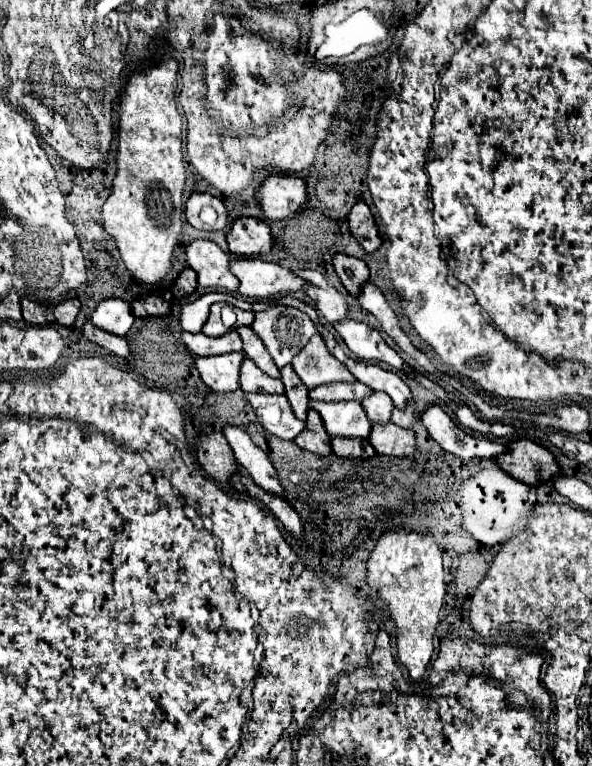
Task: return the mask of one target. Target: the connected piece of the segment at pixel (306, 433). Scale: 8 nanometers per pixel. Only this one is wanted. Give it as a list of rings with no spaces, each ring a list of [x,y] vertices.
[[[315,409],[307,411],[305,429],[295,437],[295,443],[315,455],[331,455],[331,437],[323,431],[323,421]]]

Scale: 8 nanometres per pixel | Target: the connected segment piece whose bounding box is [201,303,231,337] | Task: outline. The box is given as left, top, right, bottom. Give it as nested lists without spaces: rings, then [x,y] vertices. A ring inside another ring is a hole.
[[[215,303],[215,305],[211,305],[211,313],[209,313],[209,317],[207,317],[207,323],[205,323],[203,329],[201,329],[205,335],[215,337],[215,335],[225,335],[227,331],[231,331],[229,327],[223,325],[221,309],[223,309],[223,303]]]

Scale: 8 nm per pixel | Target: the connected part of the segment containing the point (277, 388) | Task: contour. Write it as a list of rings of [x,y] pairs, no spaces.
[[[245,357],[241,363],[239,387],[243,391],[253,391],[253,393],[283,393],[281,379],[273,379],[263,371],[259,371],[259,367],[255,367],[255,363],[249,357]]]

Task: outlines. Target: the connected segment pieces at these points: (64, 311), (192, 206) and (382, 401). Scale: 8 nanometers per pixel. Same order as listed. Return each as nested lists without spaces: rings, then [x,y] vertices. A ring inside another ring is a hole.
[[[67,299],[57,305],[51,305],[53,321],[59,325],[71,325],[79,313],[79,307],[81,307],[81,303],[77,299]]]
[[[191,193],[185,203],[185,217],[195,229],[203,231],[217,231],[225,229],[227,225],[227,209],[221,199],[209,193]]]
[[[373,391],[371,395],[367,395],[361,401],[361,407],[365,411],[365,415],[373,421],[373,423],[387,423],[393,411],[393,403],[391,399],[387,399],[387,395],[383,395],[381,391]]]

